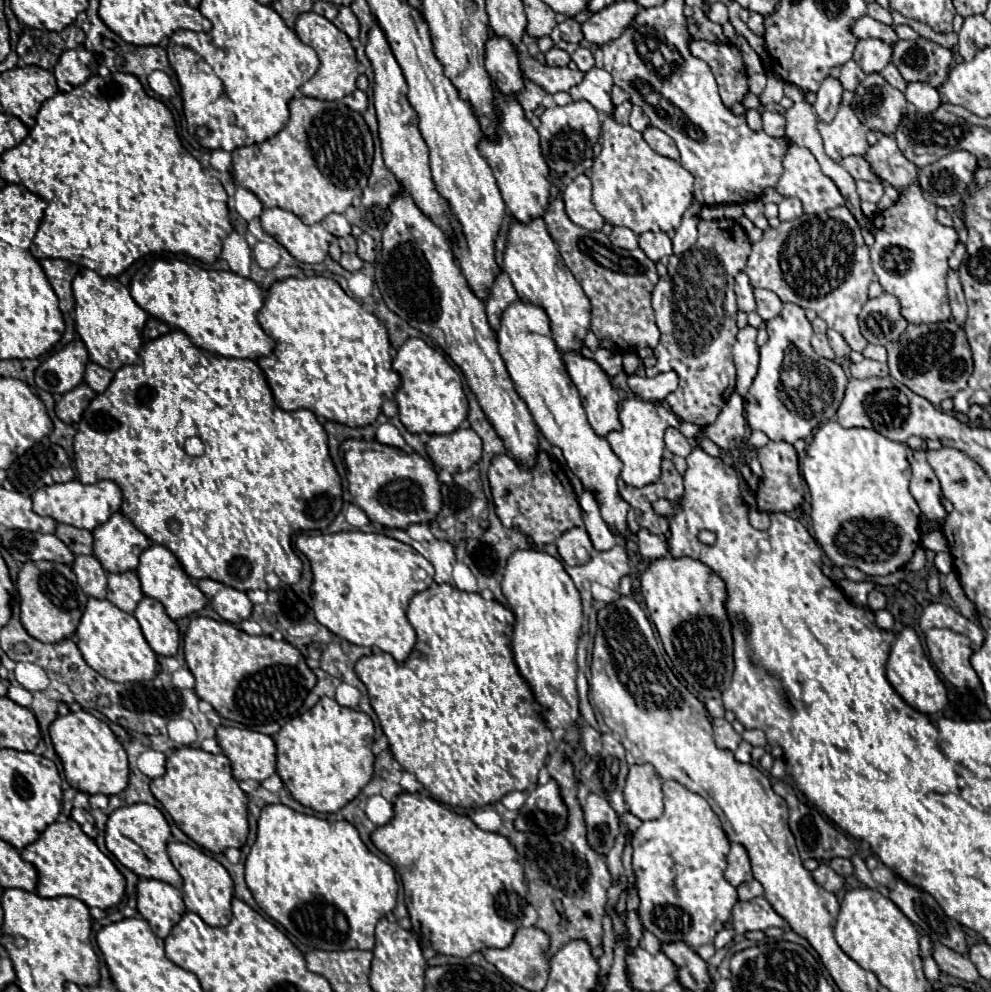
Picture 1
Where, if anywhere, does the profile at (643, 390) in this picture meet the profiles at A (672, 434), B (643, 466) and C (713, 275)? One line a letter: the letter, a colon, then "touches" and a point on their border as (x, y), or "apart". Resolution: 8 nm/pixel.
A: apart
B: touches (645, 400)
C: touches (676, 383)

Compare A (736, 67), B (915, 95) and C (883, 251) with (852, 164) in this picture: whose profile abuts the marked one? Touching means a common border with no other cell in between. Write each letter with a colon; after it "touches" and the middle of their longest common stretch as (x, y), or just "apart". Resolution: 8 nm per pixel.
A: apart
B: apart
C: apart

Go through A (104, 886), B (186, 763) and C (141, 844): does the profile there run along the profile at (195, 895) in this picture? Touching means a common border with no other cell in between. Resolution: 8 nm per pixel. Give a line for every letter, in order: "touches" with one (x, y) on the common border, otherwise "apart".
A: apart
B: touches (205, 851)
C: touches (173, 864)

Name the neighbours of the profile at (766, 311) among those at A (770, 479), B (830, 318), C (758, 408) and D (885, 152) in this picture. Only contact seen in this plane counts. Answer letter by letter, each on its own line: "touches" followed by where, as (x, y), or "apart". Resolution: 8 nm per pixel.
A: apart
B: touches (772, 292)
C: touches (776, 315)
D: apart

